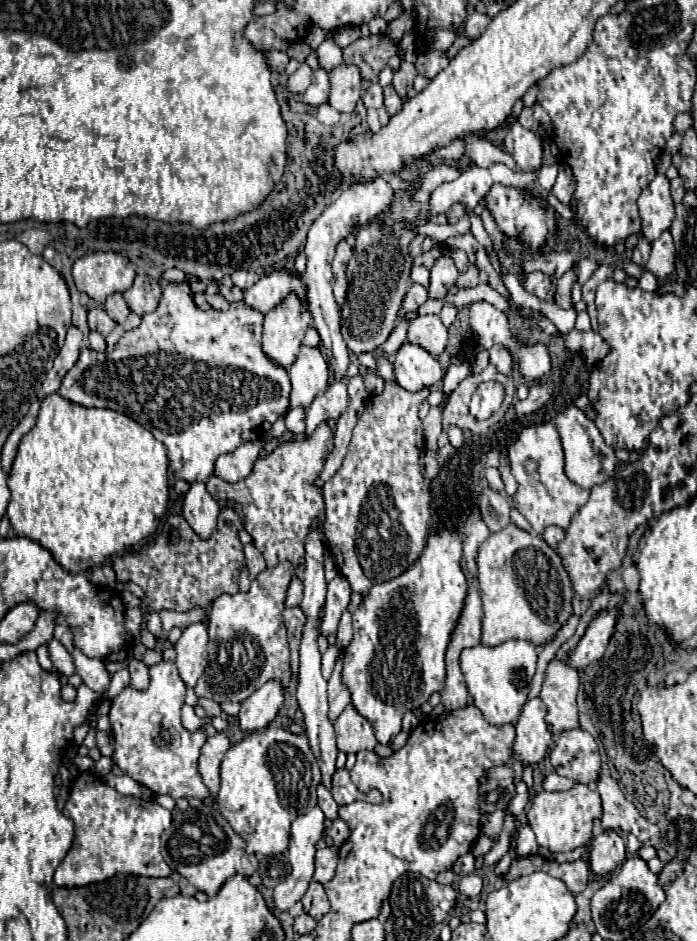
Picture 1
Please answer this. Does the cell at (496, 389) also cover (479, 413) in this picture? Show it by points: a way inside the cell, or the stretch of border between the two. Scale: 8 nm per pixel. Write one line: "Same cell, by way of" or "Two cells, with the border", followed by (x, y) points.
Same cell, by way of (480, 413)

